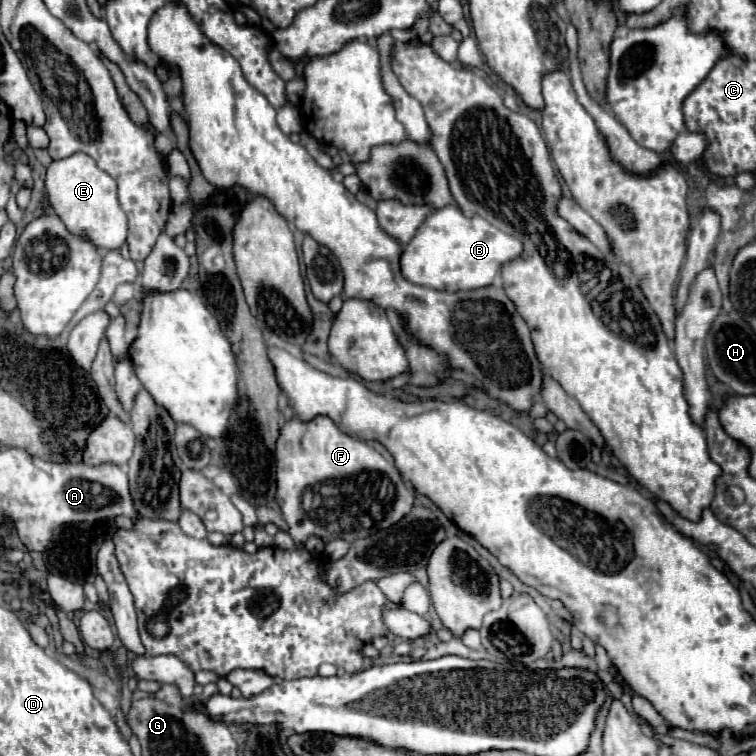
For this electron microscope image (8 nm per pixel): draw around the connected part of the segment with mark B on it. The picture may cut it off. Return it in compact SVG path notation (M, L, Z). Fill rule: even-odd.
M458 206L434 210L414 234L414 240L402 248L400 272L406 280L446 292L460 292L470 288L490 286L500 266L522 252L522 242L500 228L492 226L482 216L464 216Z

